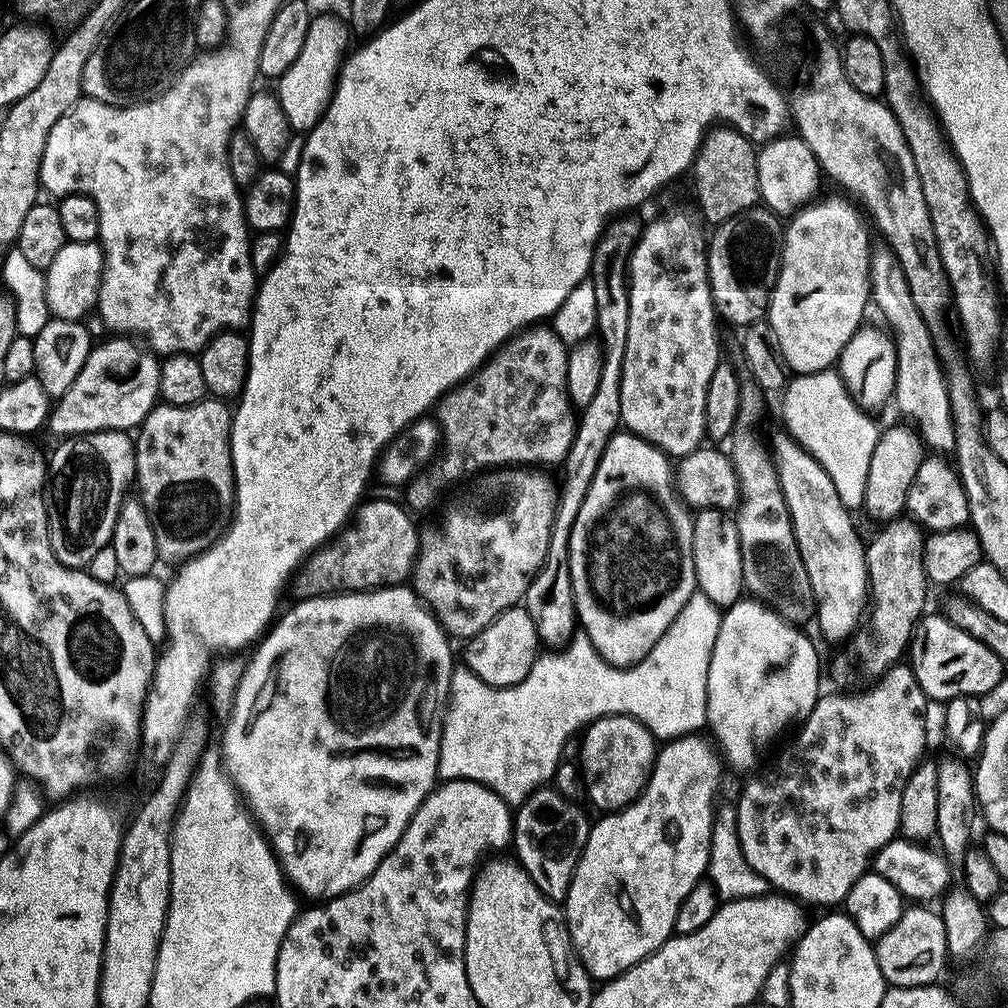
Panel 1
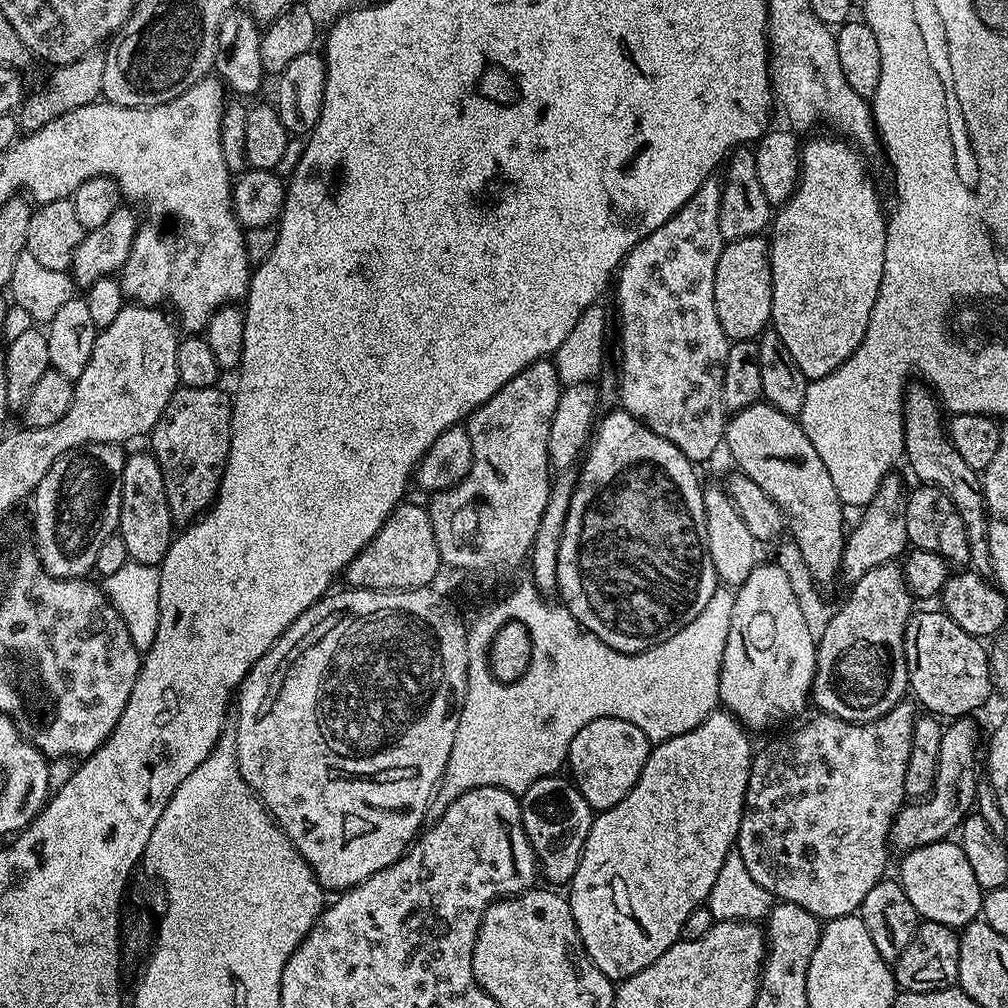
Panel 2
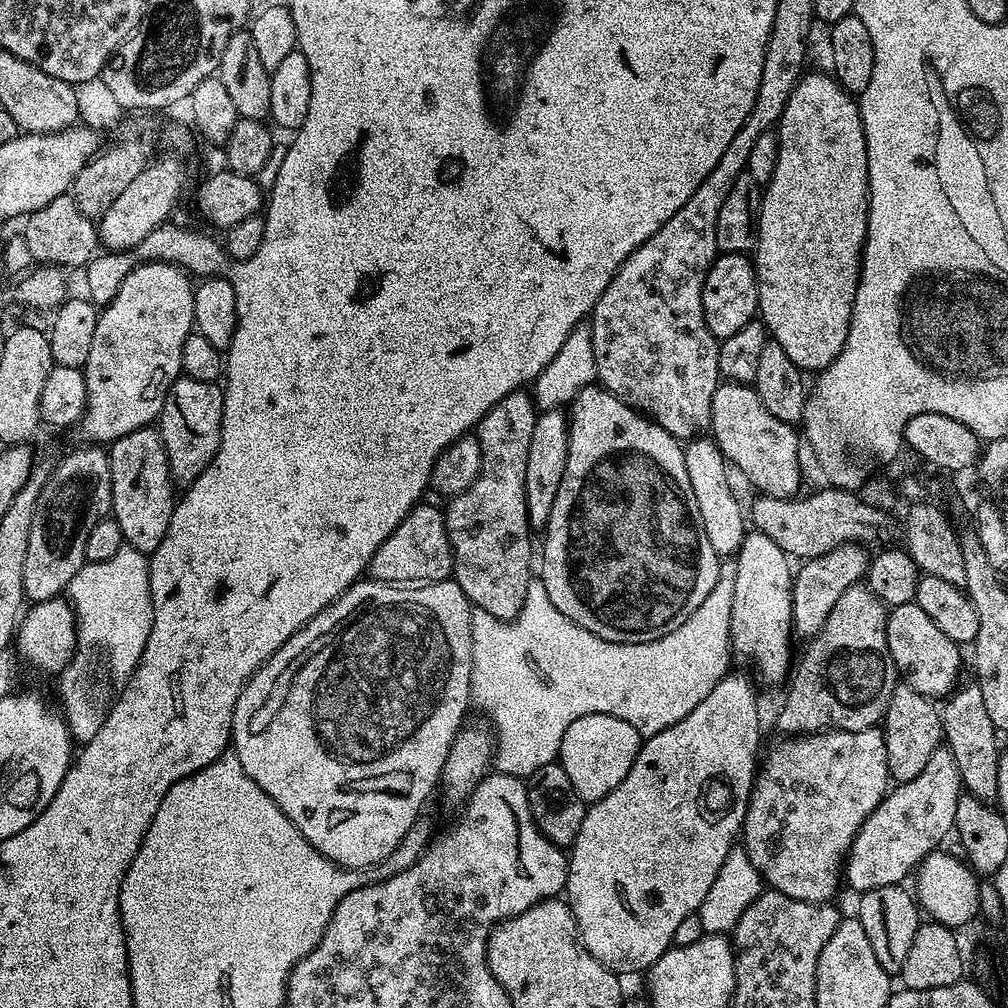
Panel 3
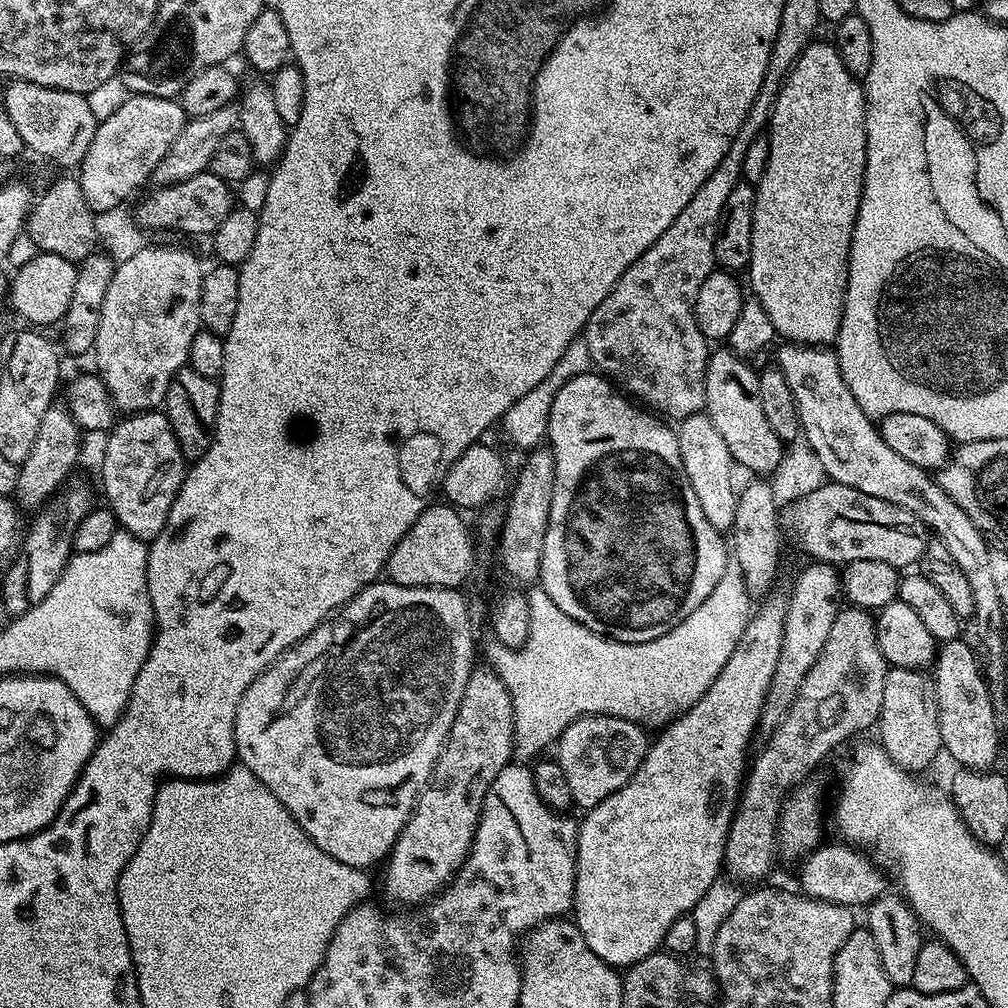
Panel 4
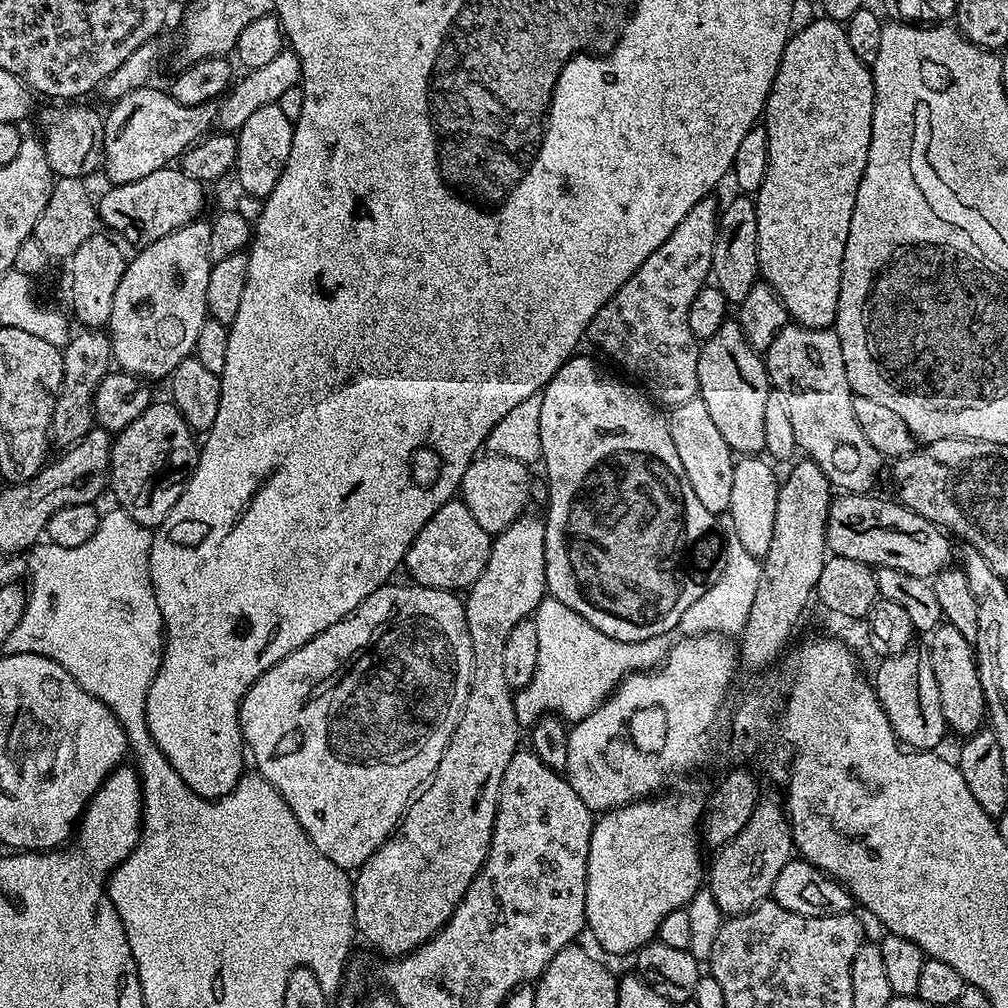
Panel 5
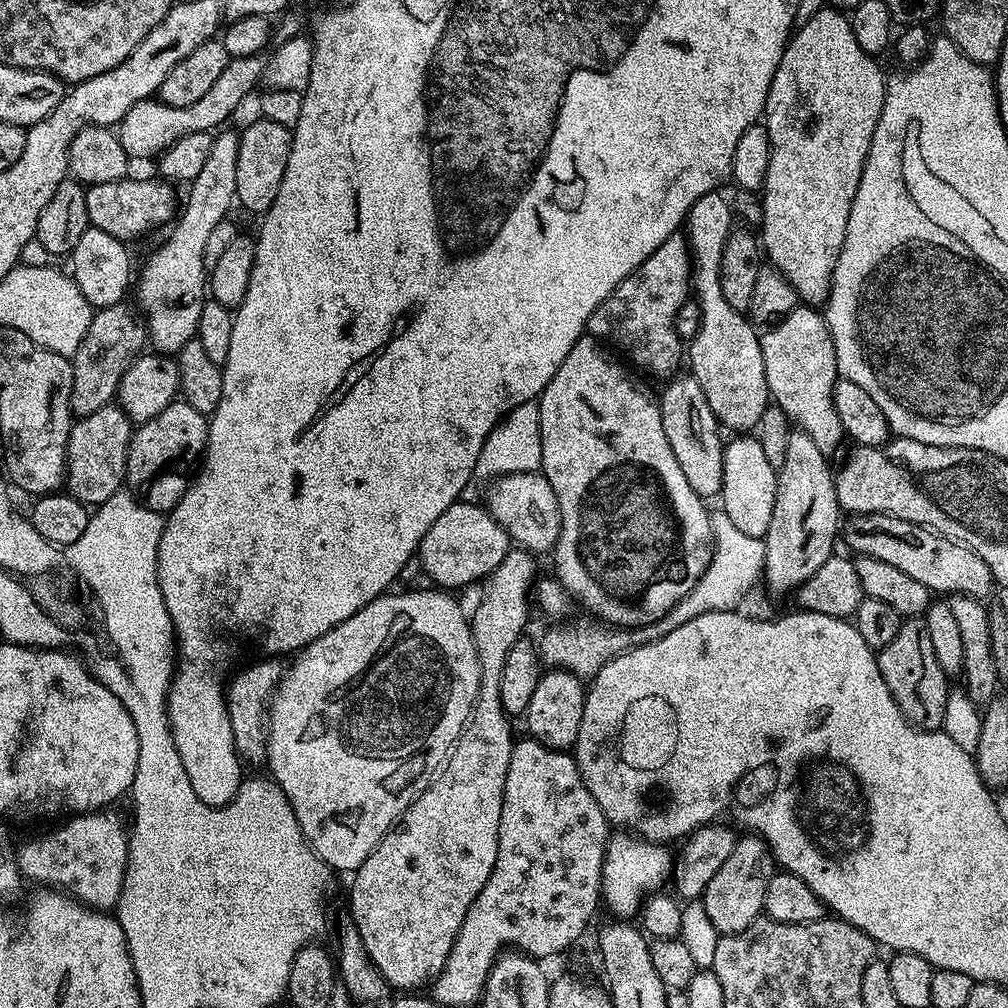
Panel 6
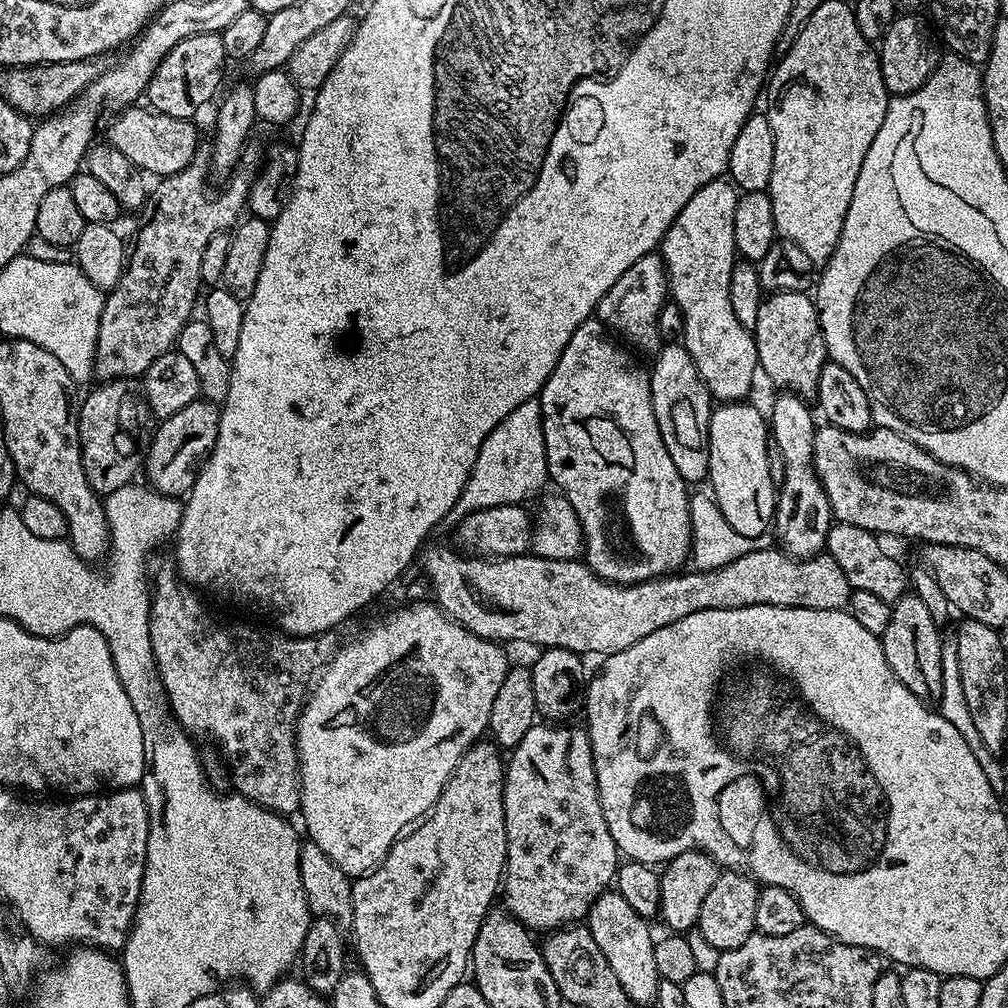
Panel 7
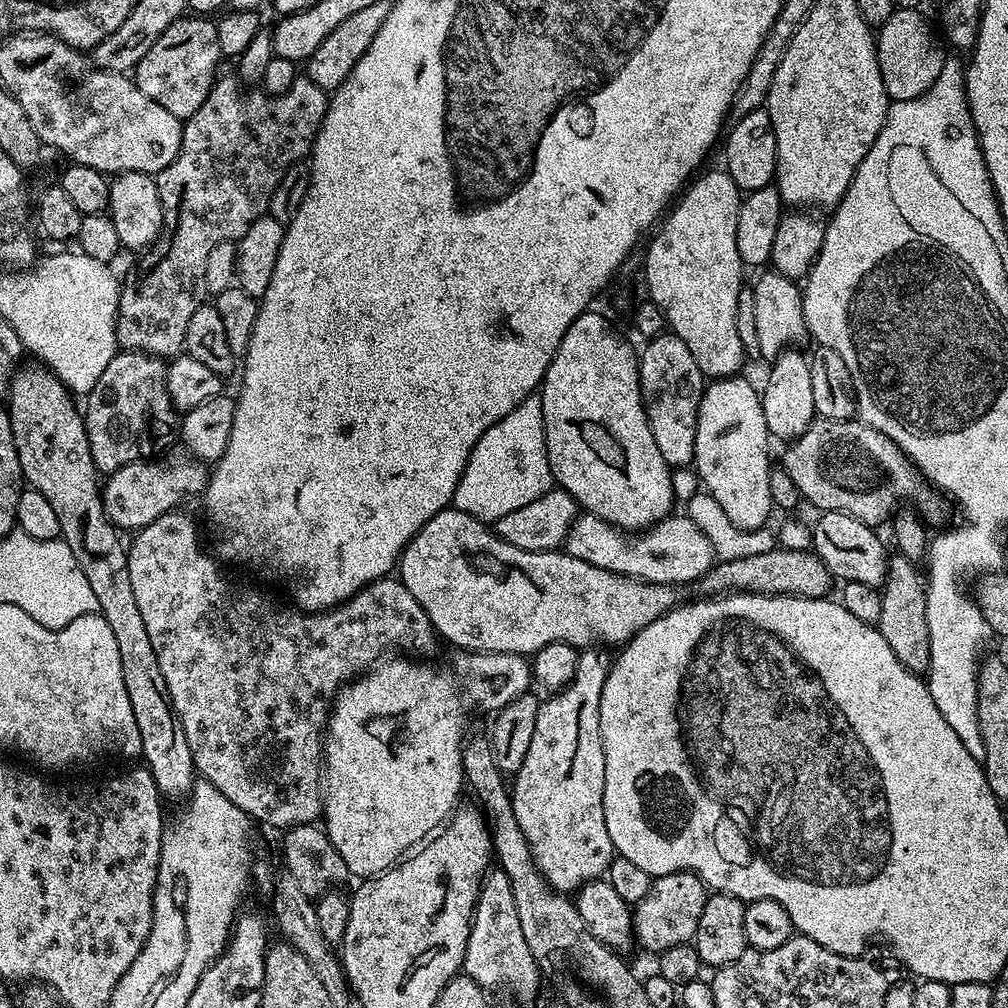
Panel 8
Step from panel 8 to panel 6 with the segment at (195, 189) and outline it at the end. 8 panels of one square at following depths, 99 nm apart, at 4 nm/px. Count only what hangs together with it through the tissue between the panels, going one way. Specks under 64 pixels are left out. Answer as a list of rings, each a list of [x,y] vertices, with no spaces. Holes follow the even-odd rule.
[[[122,303],[93,311],[92,321],[86,330],[86,338],[82,338],[82,346],[78,346],[78,350],[70,357],[72,361],[72,393],[70,394],[70,402],[72,403],[73,417],[89,416],[94,414],[94,410],[102,410],[102,406],[113,403],[116,400],[118,386],[122,382],[122,374],[126,374],[126,370],[132,365],[133,360],[145,351],[145,321],[135,311],[132,313],[128,307],[127,303]]]

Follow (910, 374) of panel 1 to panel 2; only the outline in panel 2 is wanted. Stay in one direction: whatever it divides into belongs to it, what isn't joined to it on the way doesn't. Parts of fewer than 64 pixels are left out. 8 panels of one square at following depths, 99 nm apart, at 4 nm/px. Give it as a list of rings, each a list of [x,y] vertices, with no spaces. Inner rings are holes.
[[[919,386],[920,388],[909,387],[904,393],[904,402],[902,405],[902,415],[904,417],[904,451],[903,455],[908,456],[908,460],[912,463],[912,472],[917,476],[917,481],[923,482],[925,485],[940,489],[945,496],[952,500],[952,504],[959,512],[962,523],[964,523],[965,538],[968,539],[968,558],[971,567],[980,574],[991,573],[991,560],[987,548],[987,521],[982,520],[985,517],[985,509],[982,507],[981,493],[978,491],[977,485],[972,485],[972,476],[974,470],[970,466],[966,466],[966,462],[959,456],[955,449],[949,444],[946,439],[946,428],[940,424],[940,412],[942,413],[941,405],[938,403],[937,397],[933,395],[927,387]]]

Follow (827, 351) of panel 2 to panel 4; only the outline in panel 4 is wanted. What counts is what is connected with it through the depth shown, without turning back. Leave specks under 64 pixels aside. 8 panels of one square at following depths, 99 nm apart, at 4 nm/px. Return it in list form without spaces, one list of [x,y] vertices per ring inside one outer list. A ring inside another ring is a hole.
[[[813,42],[794,62],[776,95],[772,107],[772,117],[768,120],[766,129],[770,158],[766,162],[766,170],[755,185],[756,201],[754,202],[754,234],[752,235],[752,253],[746,269],[746,277],[752,283],[751,295],[770,314],[770,322],[774,322],[777,337],[794,344],[814,344],[828,346],[840,335],[840,319],[844,313],[844,295],[848,285],[848,255],[852,245],[852,231],[856,225],[856,215],[864,193],[864,171],[866,170],[866,101],[864,85],[857,77],[842,66],[842,58],[838,54],[835,43],[819,44]]]

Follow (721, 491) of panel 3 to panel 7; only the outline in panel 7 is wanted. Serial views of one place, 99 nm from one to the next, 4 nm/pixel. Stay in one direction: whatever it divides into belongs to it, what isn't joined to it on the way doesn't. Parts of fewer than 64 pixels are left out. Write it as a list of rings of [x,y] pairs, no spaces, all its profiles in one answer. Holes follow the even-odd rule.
[[[668,342],[655,353],[656,365],[651,365],[650,398],[654,406],[654,418],[658,422],[658,434],[670,450],[670,459],[682,474],[685,484],[707,481],[710,466],[708,449],[708,423],[712,417],[714,401],[708,393],[708,387],[702,382],[694,366],[694,358],[686,351],[683,343]]]

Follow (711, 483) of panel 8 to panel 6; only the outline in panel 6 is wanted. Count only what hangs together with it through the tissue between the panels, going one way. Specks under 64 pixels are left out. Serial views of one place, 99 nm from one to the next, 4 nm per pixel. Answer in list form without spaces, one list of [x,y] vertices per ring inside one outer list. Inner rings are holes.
[[[736,434],[724,445],[722,458],[722,486],[719,499],[724,500],[722,510],[742,530],[742,534],[763,538],[770,530],[770,517],[774,514],[777,469],[770,466],[762,446],[758,446],[755,435]]]

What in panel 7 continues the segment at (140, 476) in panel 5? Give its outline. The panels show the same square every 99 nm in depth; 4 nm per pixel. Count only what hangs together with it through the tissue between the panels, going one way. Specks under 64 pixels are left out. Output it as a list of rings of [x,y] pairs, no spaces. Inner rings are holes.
[[[198,398],[190,406],[182,406],[178,414],[163,417],[155,425],[146,449],[143,471],[148,471],[147,483],[163,496],[187,497],[191,492],[198,474],[214,450],[220,425],[220,408],[210,400]]]

